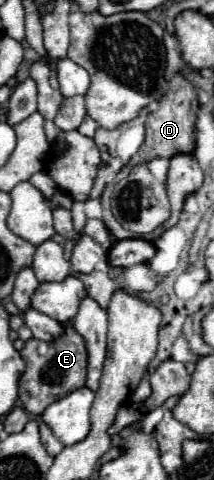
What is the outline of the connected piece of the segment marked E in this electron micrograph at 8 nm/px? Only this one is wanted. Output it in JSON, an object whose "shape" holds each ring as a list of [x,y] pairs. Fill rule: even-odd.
{"shape":[[[61,323],[65,333],[55,337],[53,341],[39,341],[39,339],[29,339],[21,351],[21,357],[27,365],[21,381],[19,381],[19,399],[23,401],[23,409],[27,409],[33,415],[41,415],[53,401],[59,397],[65,397],[67,393],[79,389],[85,385],[87,379],[87,347],[83,337],[75,331],[73,323]],[[27,381],[37,381],[39,383],[39,393],[31,395],[25,389]]]}

